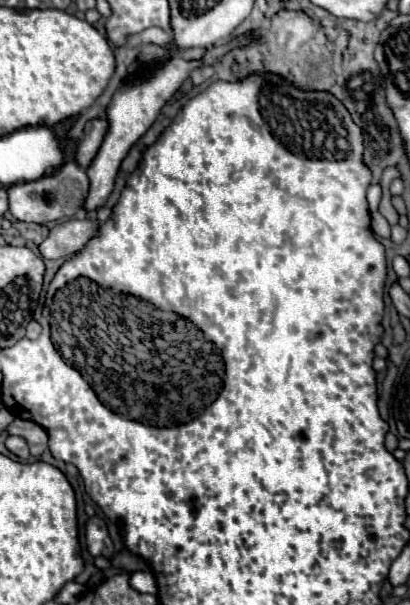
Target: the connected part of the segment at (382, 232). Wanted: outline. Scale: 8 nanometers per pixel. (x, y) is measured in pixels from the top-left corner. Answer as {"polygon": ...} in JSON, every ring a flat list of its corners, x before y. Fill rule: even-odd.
{"polygon":[[373,214,373,232,375,232,379,238,389,238,389,234,391,234,389,222,387,222,381,214]]}

